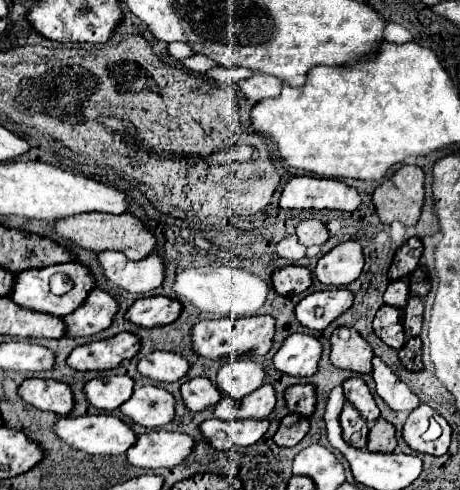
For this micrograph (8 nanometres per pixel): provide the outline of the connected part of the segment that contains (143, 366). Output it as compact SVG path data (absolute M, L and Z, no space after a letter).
M151 352L137 362L137 370L155 382L177 382L187 374L189 362L175 352Z

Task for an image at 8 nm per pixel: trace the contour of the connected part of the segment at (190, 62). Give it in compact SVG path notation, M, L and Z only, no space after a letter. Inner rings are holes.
M193 54L193 56L189 56L189 58L177 60L177 64L183 66L185 70L191 70L191 72L205 72L205 70L217 66L213 60L209 60L209 58L203 56L203 54Z

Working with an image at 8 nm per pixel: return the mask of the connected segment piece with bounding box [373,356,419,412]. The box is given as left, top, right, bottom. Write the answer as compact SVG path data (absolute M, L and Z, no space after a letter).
M373 358L373 380L377 384L377 394L385 400L391 410L413 410L419 406L419 398L401 382L393 370L379 358Z

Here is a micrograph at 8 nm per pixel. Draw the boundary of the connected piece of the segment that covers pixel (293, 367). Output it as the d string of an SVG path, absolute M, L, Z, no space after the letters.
M293 334L289 340L283 340L273 358L273 364L277 370L291 376L311 376L317 372L319 358L319 340L315 340L311 334Z

